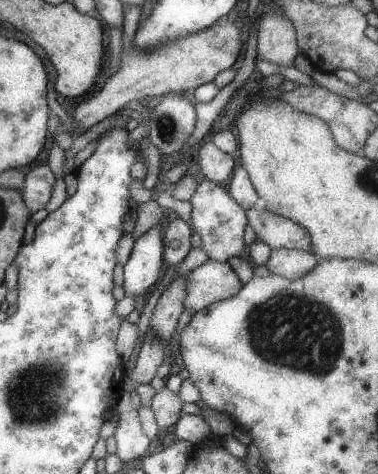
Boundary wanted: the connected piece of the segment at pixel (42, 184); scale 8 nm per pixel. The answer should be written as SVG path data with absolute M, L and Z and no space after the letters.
M48 165L33 167L29 173L25 174L22 198L25 200L26 206L30 208L31 215L39 209L45 208L53 193L53 185L56 180Z

